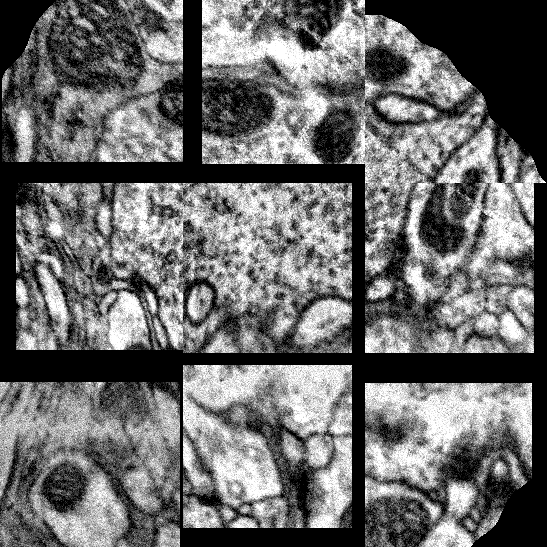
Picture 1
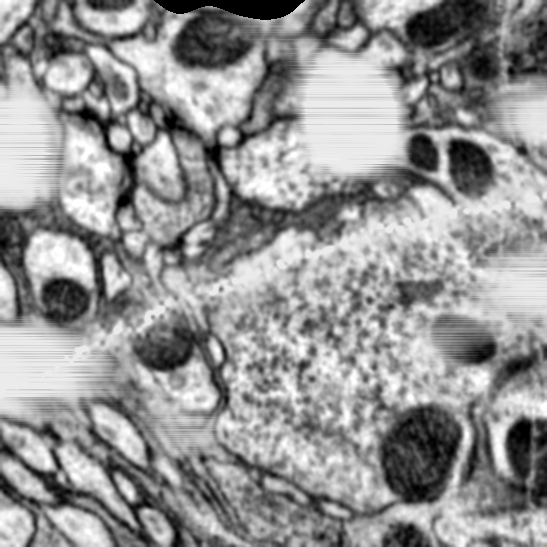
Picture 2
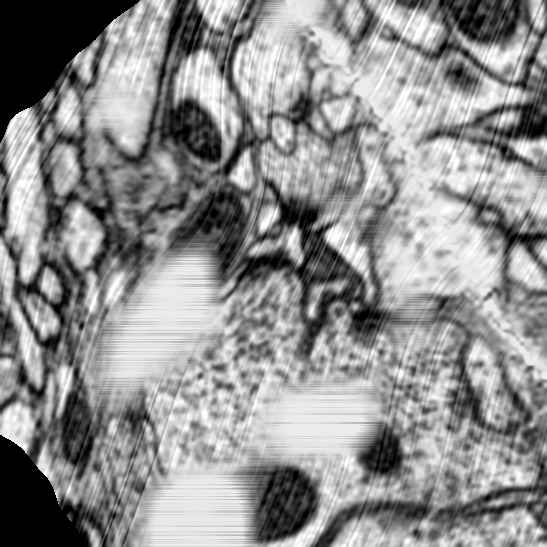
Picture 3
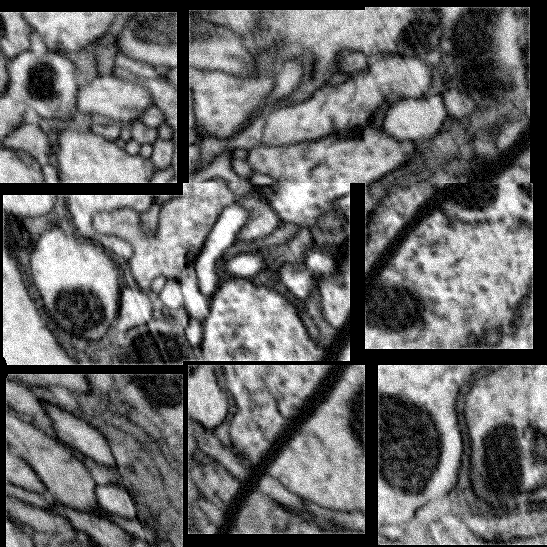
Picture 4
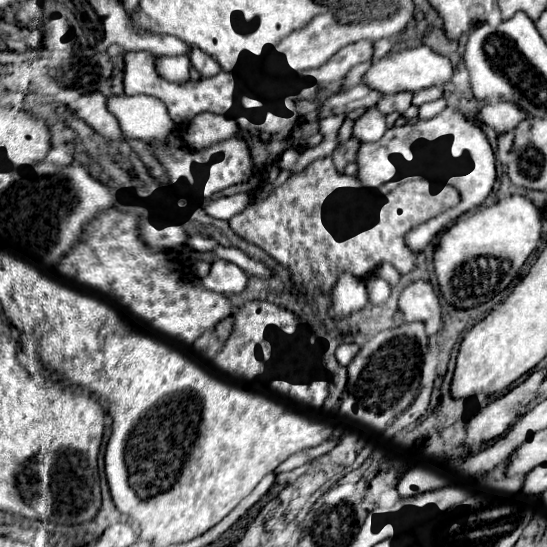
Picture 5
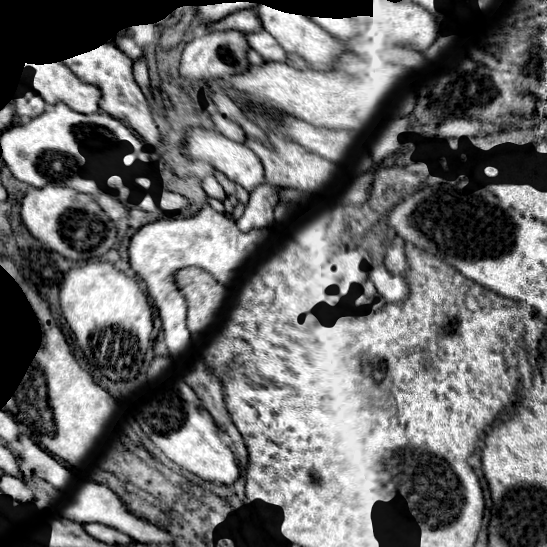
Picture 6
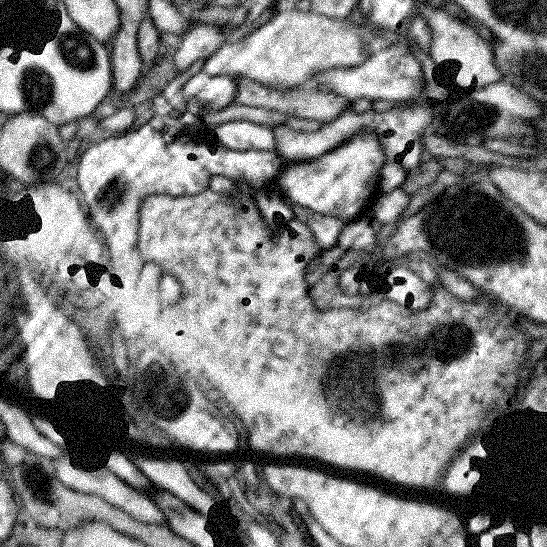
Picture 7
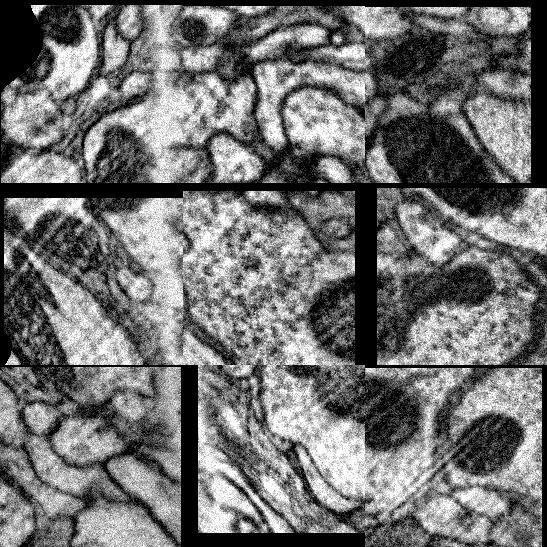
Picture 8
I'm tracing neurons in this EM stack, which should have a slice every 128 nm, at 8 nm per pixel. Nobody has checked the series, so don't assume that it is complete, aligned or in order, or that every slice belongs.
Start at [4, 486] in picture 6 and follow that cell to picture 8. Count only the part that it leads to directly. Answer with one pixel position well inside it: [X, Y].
[43, 420]

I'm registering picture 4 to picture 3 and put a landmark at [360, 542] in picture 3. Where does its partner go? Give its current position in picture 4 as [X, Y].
[497, 405]

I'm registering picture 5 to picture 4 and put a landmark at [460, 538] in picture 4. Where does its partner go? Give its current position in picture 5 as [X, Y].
[102, 546]

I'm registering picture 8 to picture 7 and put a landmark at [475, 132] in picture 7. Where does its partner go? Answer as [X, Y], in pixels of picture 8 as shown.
[442, 53]

